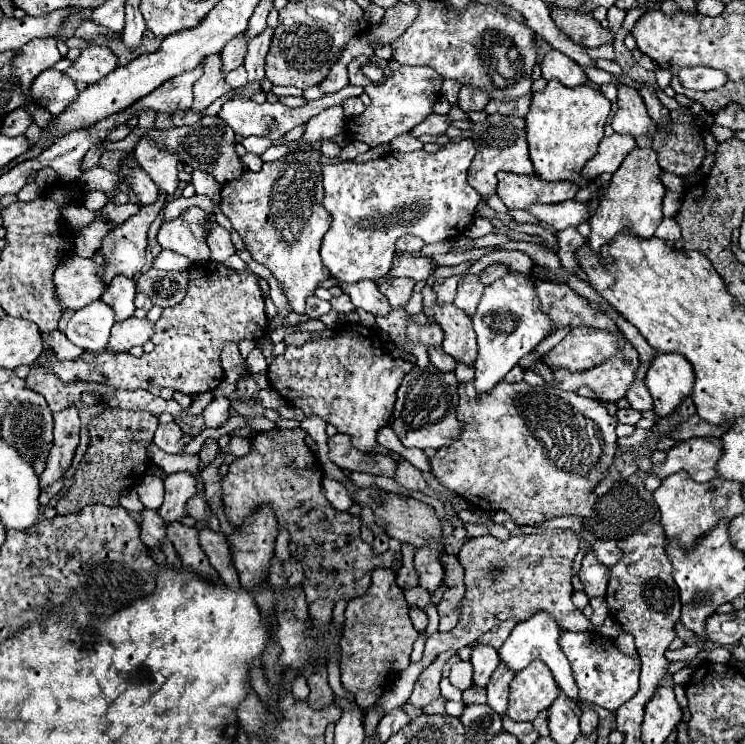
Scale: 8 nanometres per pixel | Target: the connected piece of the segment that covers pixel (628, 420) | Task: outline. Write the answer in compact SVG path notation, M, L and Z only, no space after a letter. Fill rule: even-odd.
M620 408L618 410L618 422L622 424L636 424L642 418L642 414L634 408Z

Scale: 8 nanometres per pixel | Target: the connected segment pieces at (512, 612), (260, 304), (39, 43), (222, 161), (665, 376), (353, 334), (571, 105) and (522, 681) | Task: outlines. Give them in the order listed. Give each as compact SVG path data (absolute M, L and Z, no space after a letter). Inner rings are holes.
M564 530L560 534L552 534L552 536L546 536L546 534L522 534L522 536L514 536L506 542L494 538L494 536L480 536L480 538L472 538L470 542L466 542L458 554L458 560L462 564L462 568L466 570L466 578L464 578L464 584L466 584L466 596L464 596L464 604L462 604L462 610L460 610L460 620L458 620L458 626L452 628L450 632L436 632L432 634L428 640L426 640L426 648L424 648L424 658L416 664L410 664L404 672L400 672L400 676L396 676L396 680L388 686L388 690L382 694L382 698L378 700L378 710L380 714L388 714L390 710L394 708L400 708L406 704L406 700L410 698L412 694L412 686L414 682L418 680L420 672L442 652L446 650L460 650L464 646L470 646L474 644L484 632L496 628L500 622L512 618L516 622L524 622L528 620L530 616L534 616L536 612L546 612L550 614L552 618L556 618L556 622L560 624L562 630L570 630L570 632L594 632L594 624L582 614L582 610L578 610L574 604L572 604L572 582L570 578L574 576L574 570L572 570L572 560L578 552L578 536L570 530Z
M202 260L188 266L190 282L186 296L180 304L164 308L160 320L154 324L154 350L140 358L122 352L84 352L74 360L58 360L50 354L50 360L38 362L48 368L64 384L70 382L100 382L112 388L172 388L182 394L202 394L218 388L224 378L220 366L220 352L226 342L240 342L242 338L258 340L266 334L268 318L264 312L264 296L260 290L260 278L252 272L238 272L218 264L214 260Z
M52 36L50 38L34 38L28 44L24 44L24 48L20 48L20 54L14 60L14 70L22 82L26 102L30 102L28 88L30 88L32 80L46 68L52 68L60 58L62 58L62 54L58 52L56 38L52 38Z
M204 116L194 126L180 126L180 128L172 128L172 130L152 128L152 130L148 130L148 136L152 136L154 142L164 146L166 150L176 152L180 156L180 160L184 164L192 166L194 170L204 170L204 172L212 174L220 184L226 184L228 180L236 180L236 176L240 176L240 172L242 172L240 158L234 152L234 144L236 144L234 132L218 116Z
M678 352L658 354L646 372L644 384L654 398L654 412L664 418L690 396L694 386L692 364Z
M344 324L340 332L334 330L332 338L312 338L302 346L286 346L286 352L276 356L268 366L270 386L280 392L282 398L298 406L306 416L322 416L328 424L334 424L338 432L352 436L352 442L356 442L356 446L364 452L376 452L376 432L386 426L394 408L396 390L400 388L402 378L412 370L408 360L392 358L372 336L378 336L376 330L364 324Z
M550 80L544 92L532 94L532 104L526 114L526 132L530 144L530 160L534 174L542 180L572 180L586 188L590 180L582 178L580 170L594 158L600 140L604 138L604 124L610 114L610 100L590 86L566 88L558 80Z
M534 660L520 670L510 684L508 718L514 722L532 722L542 710L550 708L558 696L558 684L546 664Z

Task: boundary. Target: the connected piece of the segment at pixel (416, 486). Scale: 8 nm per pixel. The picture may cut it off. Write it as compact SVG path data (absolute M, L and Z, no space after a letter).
M398 458L396 462L398 464L396 464L396 476L394 476L394 480L402 488L412 492L412 490L424 490L428 486L424 476L422 476L422 472L418 468L414 468L406 458Z

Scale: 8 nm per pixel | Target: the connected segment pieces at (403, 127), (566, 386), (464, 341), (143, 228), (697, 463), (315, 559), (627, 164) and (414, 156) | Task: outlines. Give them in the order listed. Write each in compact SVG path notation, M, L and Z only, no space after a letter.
M390 60L388 66L390 66L392 74L386 78L386 82L364 88L364 92L370 96L372 104L364 110L362 116L356 118L356 122L354 122L354 118L350 118L346 122L346 136L350 140L354 140L354 136L356 136L356 140L366 142L372 148L378 144L388 144L396 136L410 132L428 114L432 114L432 106L438 100L440 86L444 82L444 78L428 66L404 66L404 64L398 64L396 60Z
M624 344L624 352L616 356L616 360L606 360L604 364L582 372L582 374L568 374L568 372L554 372L556 388L574 392L580 386L592 388L602 400L618 402L626 396L628 386L634 382L634 372L638 368L638 352L632 344Z
M438 302L428 306L424 314L434 322L438 322L440 328L444 330L444 342L442 342L444 352L448 352L458 362L474 364L478 344L468 314L456 308L454 304L438 304Z
M160 190L156 202L152 202L152 204L148 204L148 206L142 206L142 208L138 210L138 214L134 214L132 218L128 218L124 224L116 226L116 228L104 238L100 250L102 250L104 260L106 260L106 270L104 270L104 282L106 282L106 284L110 284L112 278L118 276L118 274L122 274L122 276L136 276L136 274L142 270L142 266L146 264L144 252L146 252L146 246L148 246L148 242L146 242L146 232L148 232L152 220L158 216L158 212L164 208L164 204L166 204L166 192Z
M690 438L678 442L668 450L664 464L654 464L652 474L666 478L674 472L688 472L696 482L710 482L718 478L716 464L722 458L722 440L720 438Z
M272 428L268 432L254 434L250 438L250 452L236 458L222 480L224 510L230 522L238 526L248 512L260 504L270 504L278 524L282 524L282 528L286 528L292 536L292 556L302 556L304 574L308 576L302 584L306 602L310 604L318 598L330 598L334 602L342 598L352 600L360 596L360 592L368 590L368 572L372 572L372 568L392 568L400 558L396 558L390 550L380 556L374 554L372 546L360 538L360 518L332 508L322 490L324 472L304 438L306 432L302 428Z
M634 148L620 168L612 174L608 188L604 190L596 214L590 218L590 236L588 246L598 252L608 240L612 240L620 230L630 228L640 238L652 238L658 224L662 222L662 200L666 194L664 184L660 182L662 168L658 166L658 156L652 148Z
M472 140L448 142L438 152L428 154L426 150L414 152L388 152L386 158L370 160L364 164L356 162L332 162L324 164L324 208L332 216L330 230L324 234L320 256L324 266L338 282L354 284L358 280L380 280L392 266L394 244L400 236L412 234L422 238L426 244L440 240L460 238L472 224L474 210L478 204L478 192L468 184L466 172L474 158Z

